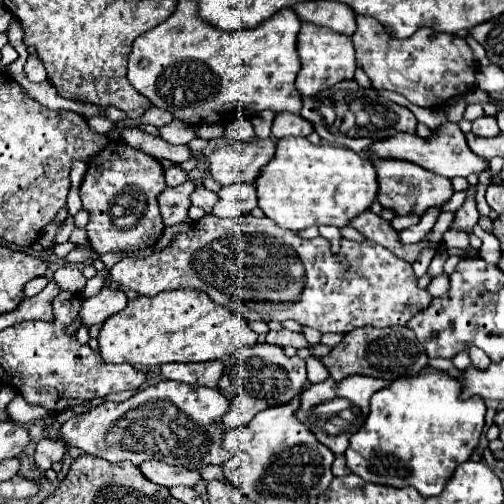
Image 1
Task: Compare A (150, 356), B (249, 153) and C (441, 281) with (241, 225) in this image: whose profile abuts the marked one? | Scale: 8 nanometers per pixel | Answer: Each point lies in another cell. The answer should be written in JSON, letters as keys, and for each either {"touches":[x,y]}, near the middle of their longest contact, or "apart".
{"A":{"touches":[201,291]},"B":"apart","C":{"touches":[428,293]}}

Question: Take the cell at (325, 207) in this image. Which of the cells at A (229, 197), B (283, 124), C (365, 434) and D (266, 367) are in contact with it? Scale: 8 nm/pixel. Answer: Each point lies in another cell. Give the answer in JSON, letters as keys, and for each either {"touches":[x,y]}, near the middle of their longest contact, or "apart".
{"A":{"touches":[256,195]},"B":{"touches":[291,136]},"C":"apart","D":"apart"}

